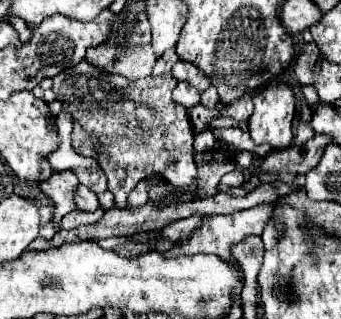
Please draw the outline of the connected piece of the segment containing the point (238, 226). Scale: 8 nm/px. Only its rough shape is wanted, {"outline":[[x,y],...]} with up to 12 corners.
{"outline":[[272,205],[206,217],[176,249],[214,253],[230,265],[232,245],[260,235]]}

